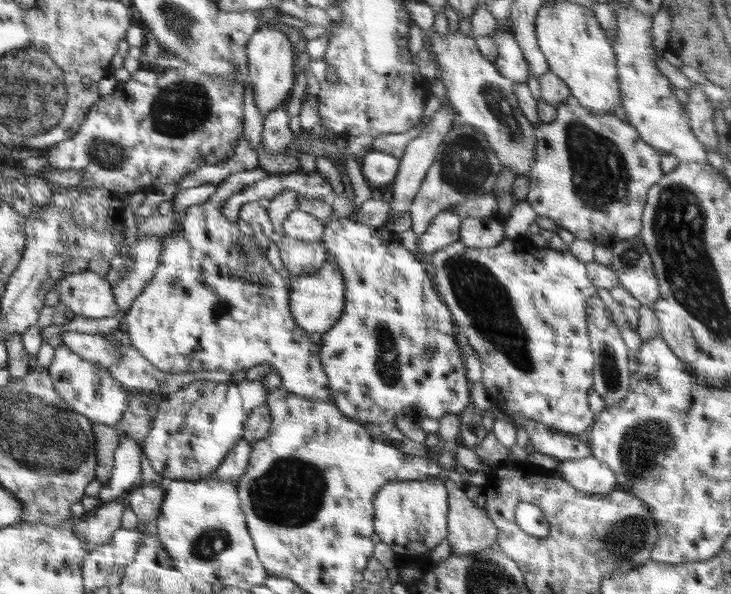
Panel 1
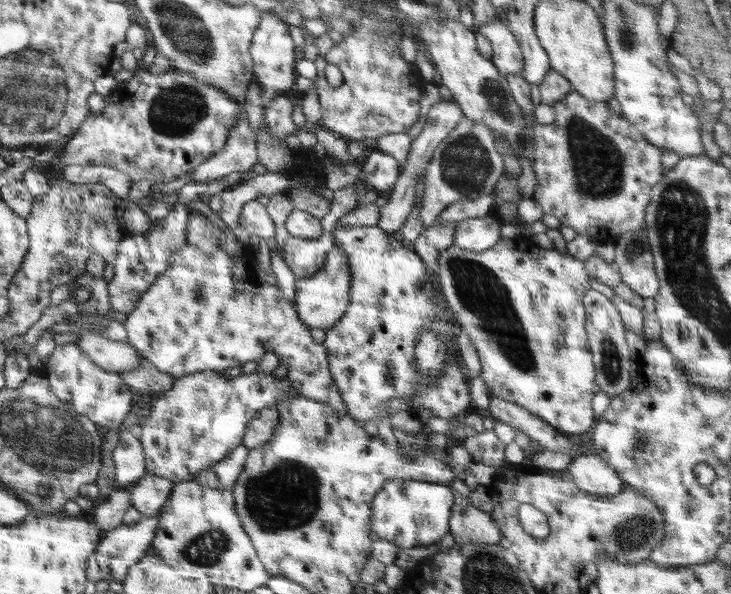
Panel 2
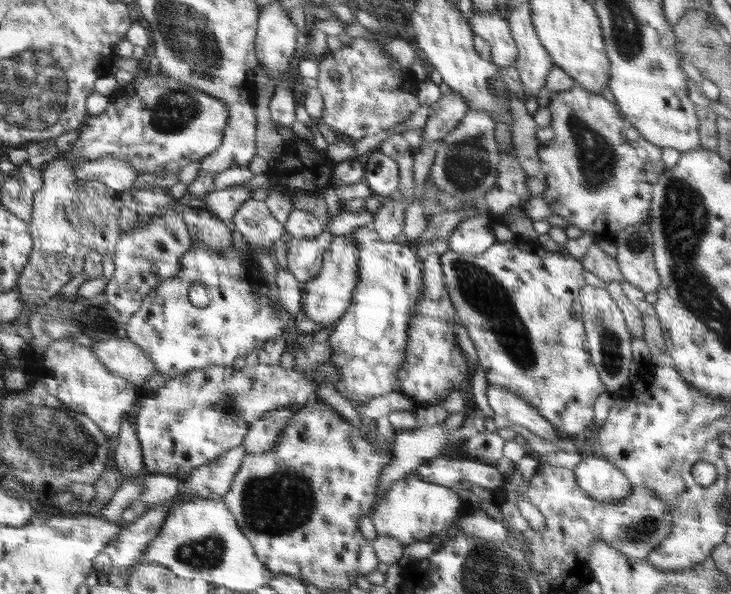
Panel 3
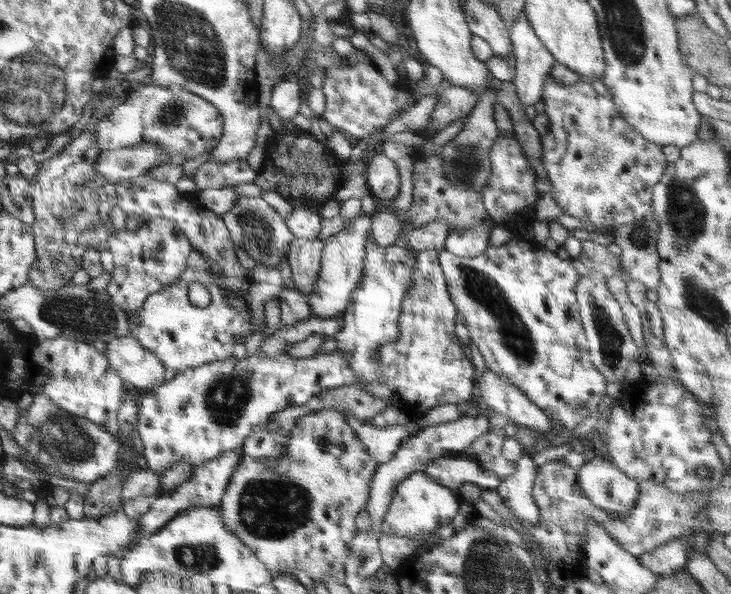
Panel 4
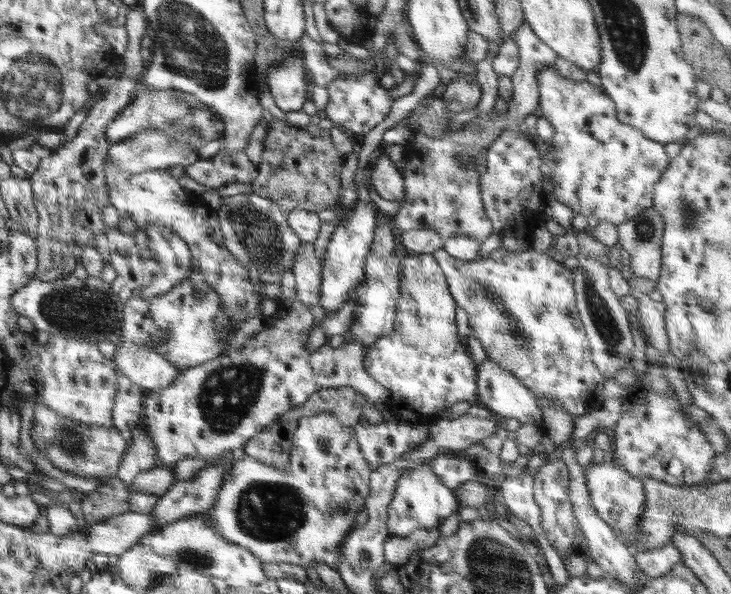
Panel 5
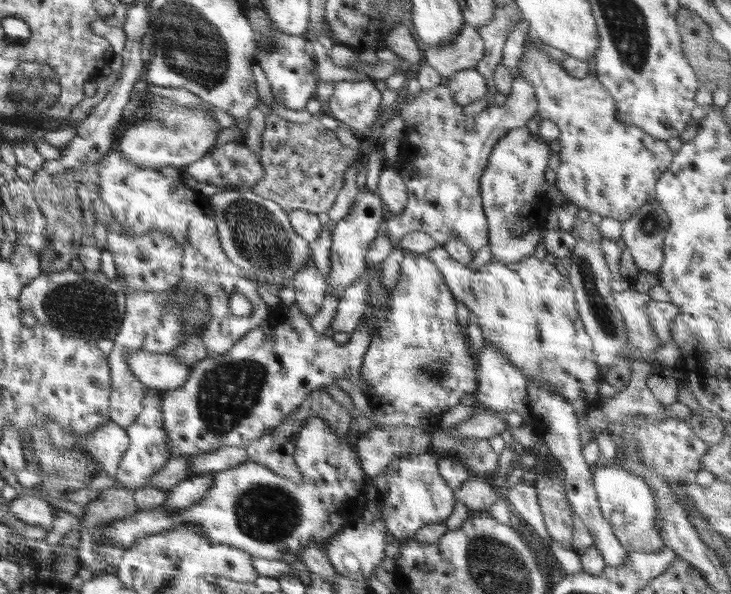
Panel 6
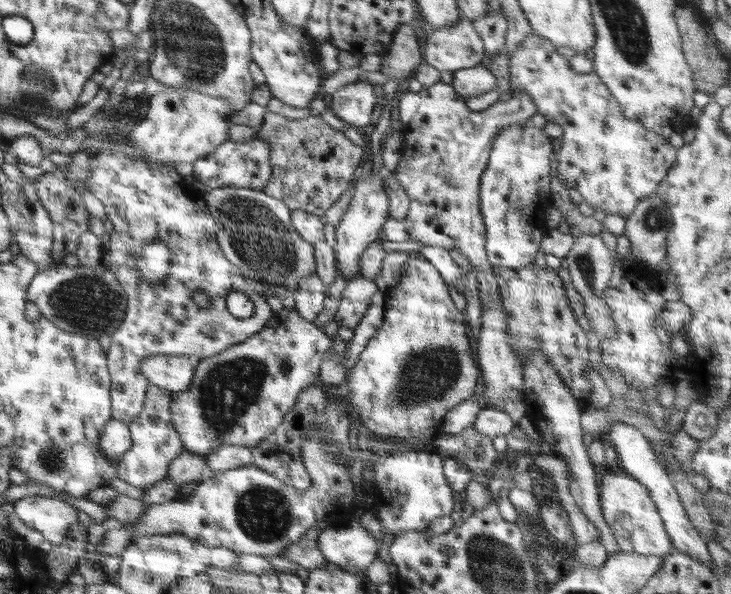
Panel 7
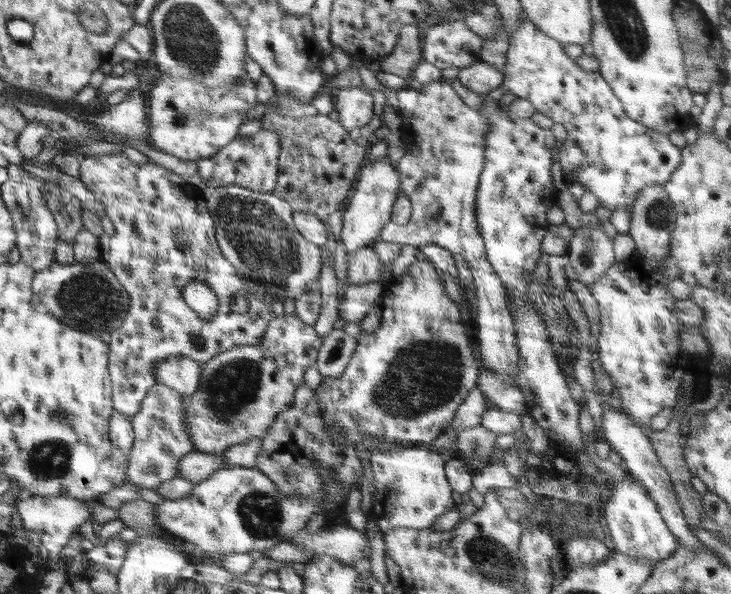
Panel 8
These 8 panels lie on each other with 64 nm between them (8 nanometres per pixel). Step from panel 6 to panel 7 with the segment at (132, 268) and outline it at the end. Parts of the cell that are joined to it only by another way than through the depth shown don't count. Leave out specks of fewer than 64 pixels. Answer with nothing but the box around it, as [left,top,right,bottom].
[135,241,171,284]

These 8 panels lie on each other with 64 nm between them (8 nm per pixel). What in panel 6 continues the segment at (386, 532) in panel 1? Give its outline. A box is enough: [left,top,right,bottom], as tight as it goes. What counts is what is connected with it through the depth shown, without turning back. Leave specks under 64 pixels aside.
[380,451,455,539]

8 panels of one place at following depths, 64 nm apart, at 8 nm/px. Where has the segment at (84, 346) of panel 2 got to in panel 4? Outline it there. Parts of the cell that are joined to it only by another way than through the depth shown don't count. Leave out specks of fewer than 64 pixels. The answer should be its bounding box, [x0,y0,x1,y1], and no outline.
[106,335,167,392]

